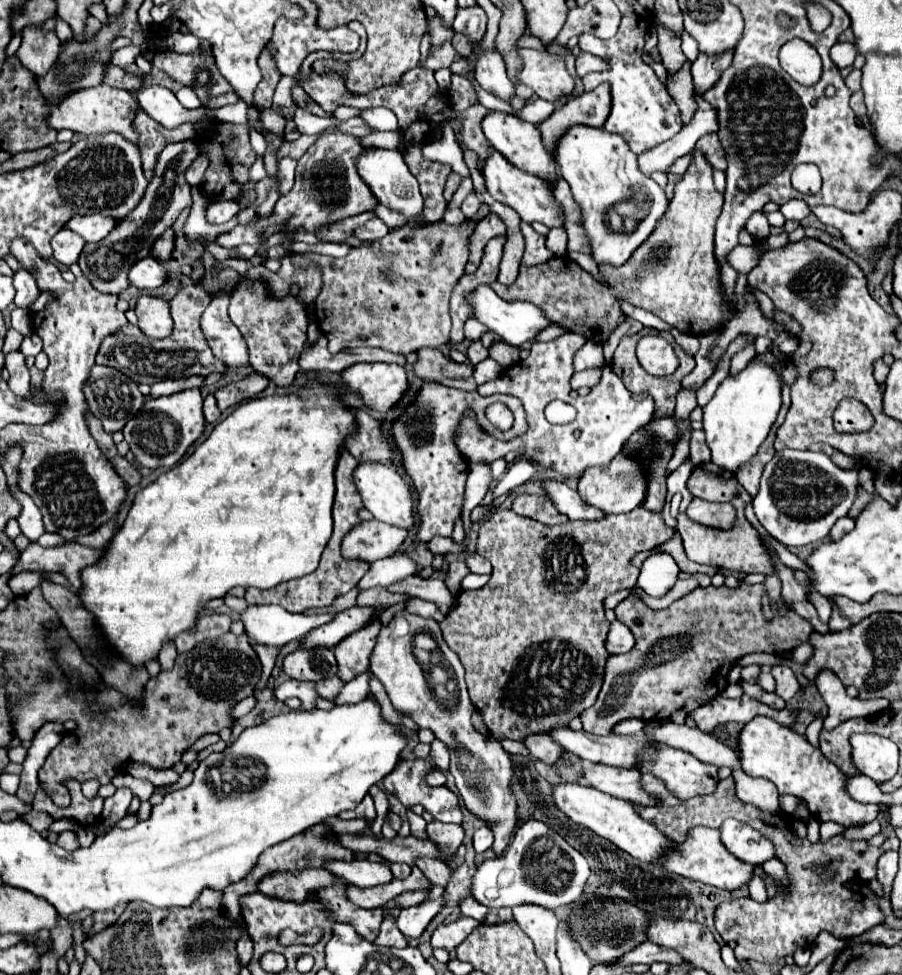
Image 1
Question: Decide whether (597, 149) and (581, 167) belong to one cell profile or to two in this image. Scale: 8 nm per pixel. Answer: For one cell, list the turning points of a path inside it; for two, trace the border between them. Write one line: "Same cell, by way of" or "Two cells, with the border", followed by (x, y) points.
Same cell, by way of (586, 156)

